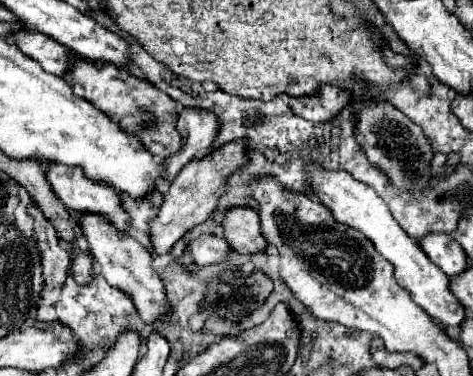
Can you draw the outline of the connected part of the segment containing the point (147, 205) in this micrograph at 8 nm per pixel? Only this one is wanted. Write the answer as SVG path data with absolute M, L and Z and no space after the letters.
M156 188L150 196L142 196L142 200L134 200L132 196L122 196L122 206L130 216L130 226L148 234L148 222L158 214L162 204L162 192Z

